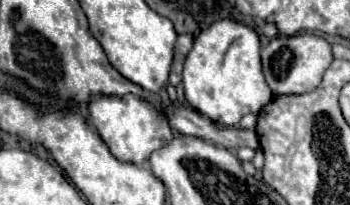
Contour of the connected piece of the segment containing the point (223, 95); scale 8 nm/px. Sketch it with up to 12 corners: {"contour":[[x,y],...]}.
{"contour":[[221,19],[183,67],[189,105],[225,127],[273,99],[257,33]]}

